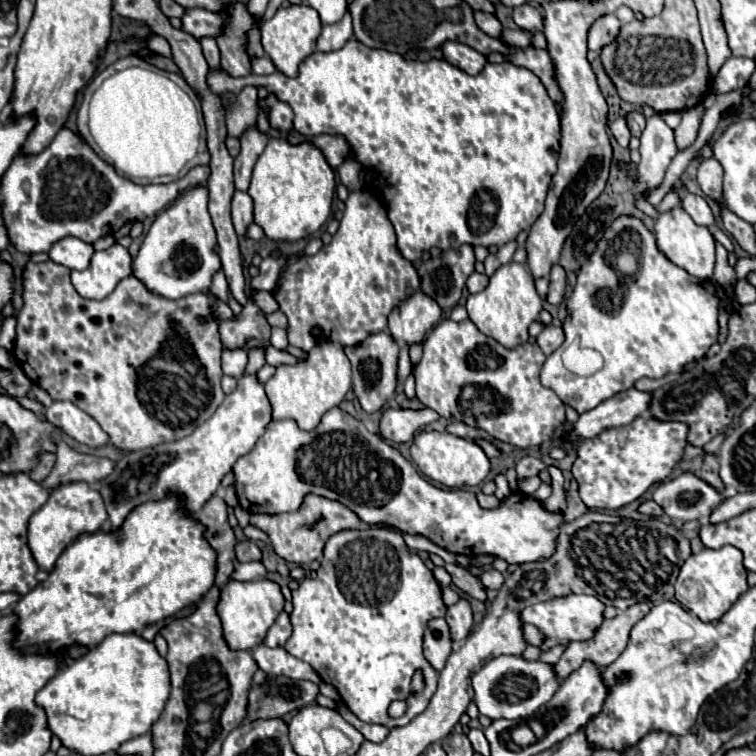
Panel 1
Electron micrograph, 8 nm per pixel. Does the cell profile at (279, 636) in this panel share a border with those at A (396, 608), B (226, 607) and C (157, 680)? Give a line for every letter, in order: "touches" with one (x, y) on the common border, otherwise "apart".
A: touches (291, 629)
B: touches (270, 626)
C: apart

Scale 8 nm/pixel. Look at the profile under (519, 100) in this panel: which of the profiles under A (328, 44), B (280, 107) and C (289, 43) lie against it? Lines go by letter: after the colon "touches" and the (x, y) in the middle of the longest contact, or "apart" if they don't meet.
A: touches (335, 49)
B: touches (289, 106)
C: touches (298, 67)

